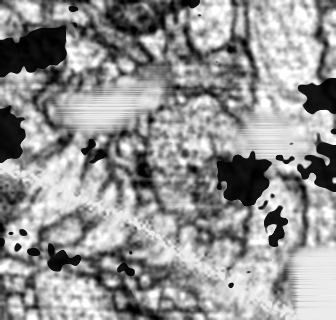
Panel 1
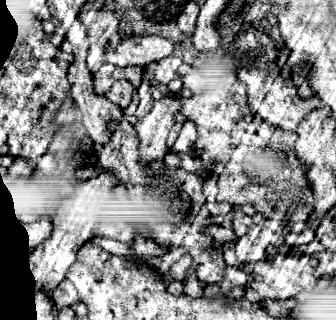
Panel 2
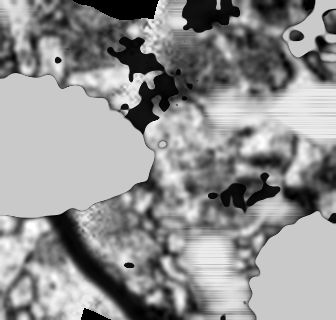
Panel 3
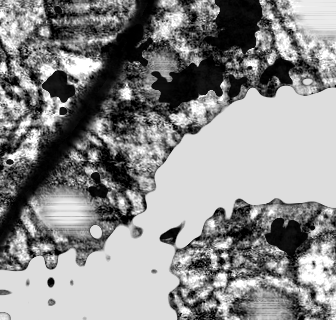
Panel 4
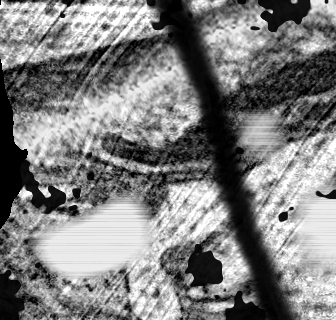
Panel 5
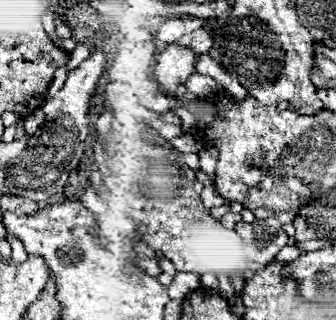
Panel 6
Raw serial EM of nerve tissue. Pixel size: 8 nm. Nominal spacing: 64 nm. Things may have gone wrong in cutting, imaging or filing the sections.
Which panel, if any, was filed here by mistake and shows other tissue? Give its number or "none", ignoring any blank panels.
5

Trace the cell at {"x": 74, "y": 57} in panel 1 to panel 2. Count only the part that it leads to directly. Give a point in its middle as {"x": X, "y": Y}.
{"x": 143, "y": 50}

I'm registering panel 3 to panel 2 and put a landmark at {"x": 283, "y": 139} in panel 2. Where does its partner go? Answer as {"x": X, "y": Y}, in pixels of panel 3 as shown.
{"x": 231, "y": 149}

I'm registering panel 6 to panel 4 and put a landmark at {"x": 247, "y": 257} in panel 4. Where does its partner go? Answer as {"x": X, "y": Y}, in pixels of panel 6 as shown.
{"x": 311, "y": 231}

